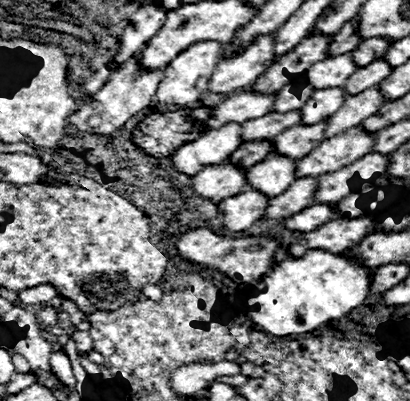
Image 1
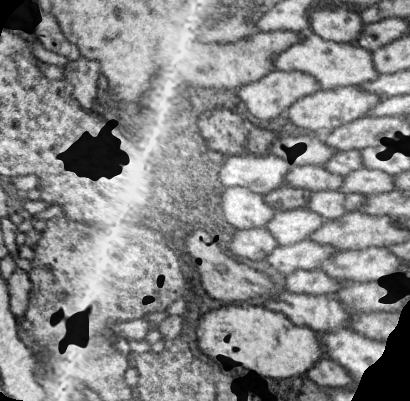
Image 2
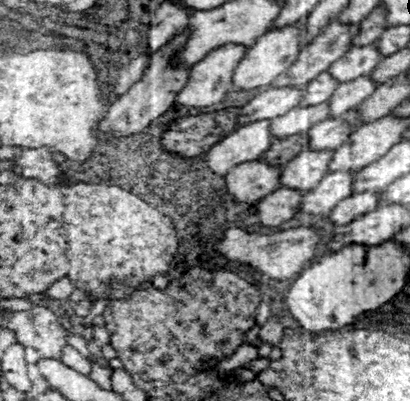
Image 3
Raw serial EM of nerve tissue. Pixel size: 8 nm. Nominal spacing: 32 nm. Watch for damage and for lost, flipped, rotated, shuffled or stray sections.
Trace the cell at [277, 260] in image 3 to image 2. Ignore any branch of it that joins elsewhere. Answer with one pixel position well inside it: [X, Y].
[223, 279]

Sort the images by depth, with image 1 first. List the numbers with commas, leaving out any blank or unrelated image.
1, 3, 2

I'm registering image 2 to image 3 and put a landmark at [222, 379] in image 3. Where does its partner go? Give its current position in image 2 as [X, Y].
[96, 334]

